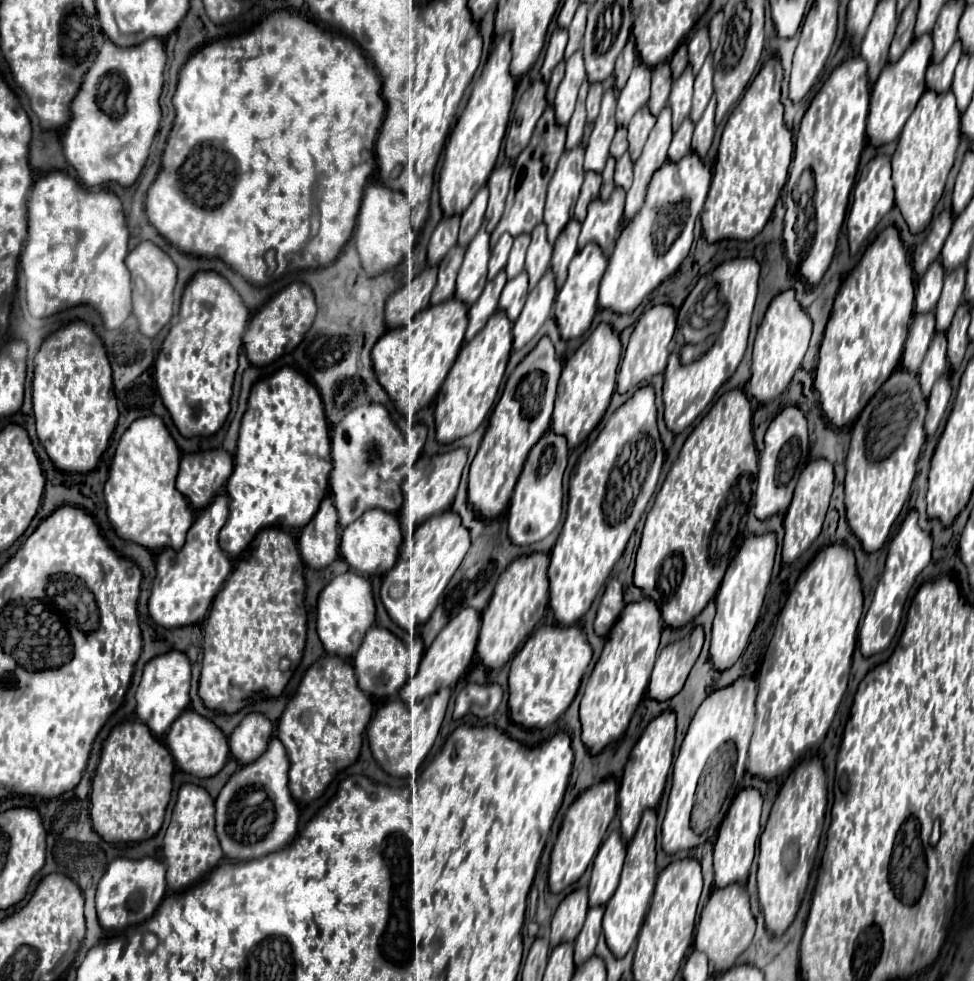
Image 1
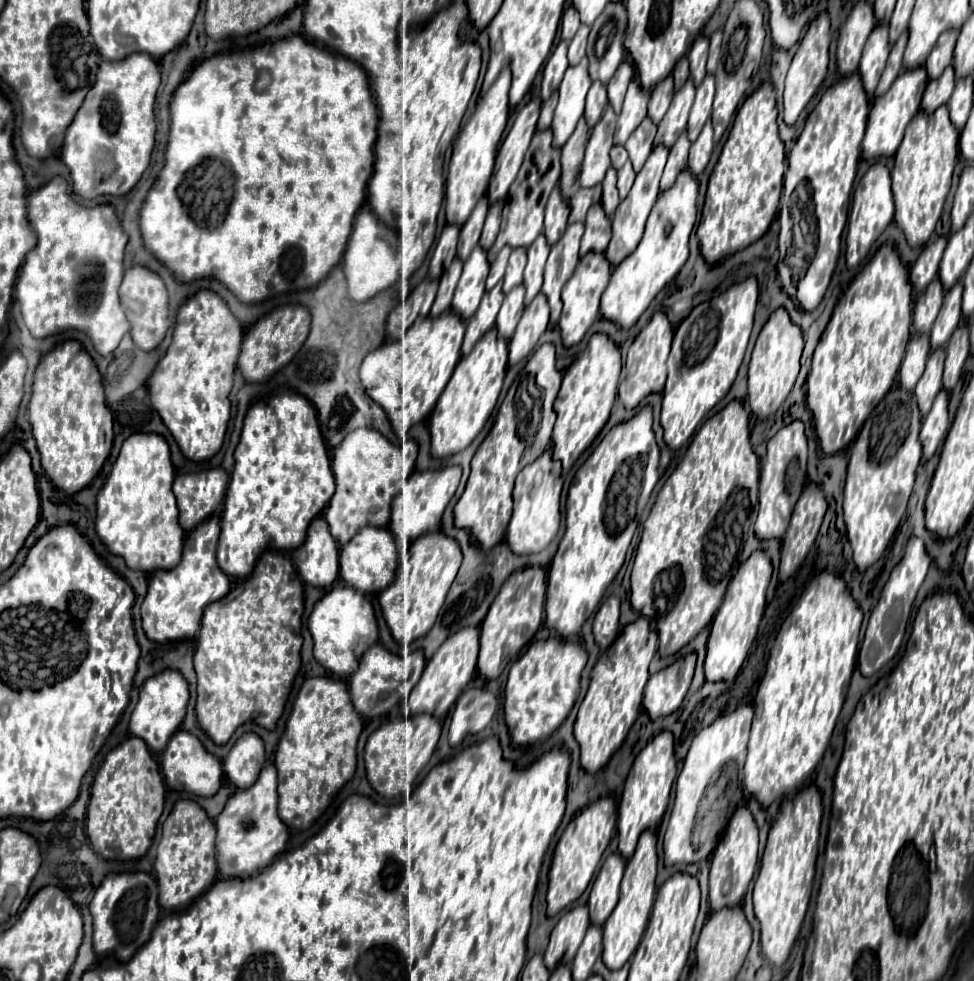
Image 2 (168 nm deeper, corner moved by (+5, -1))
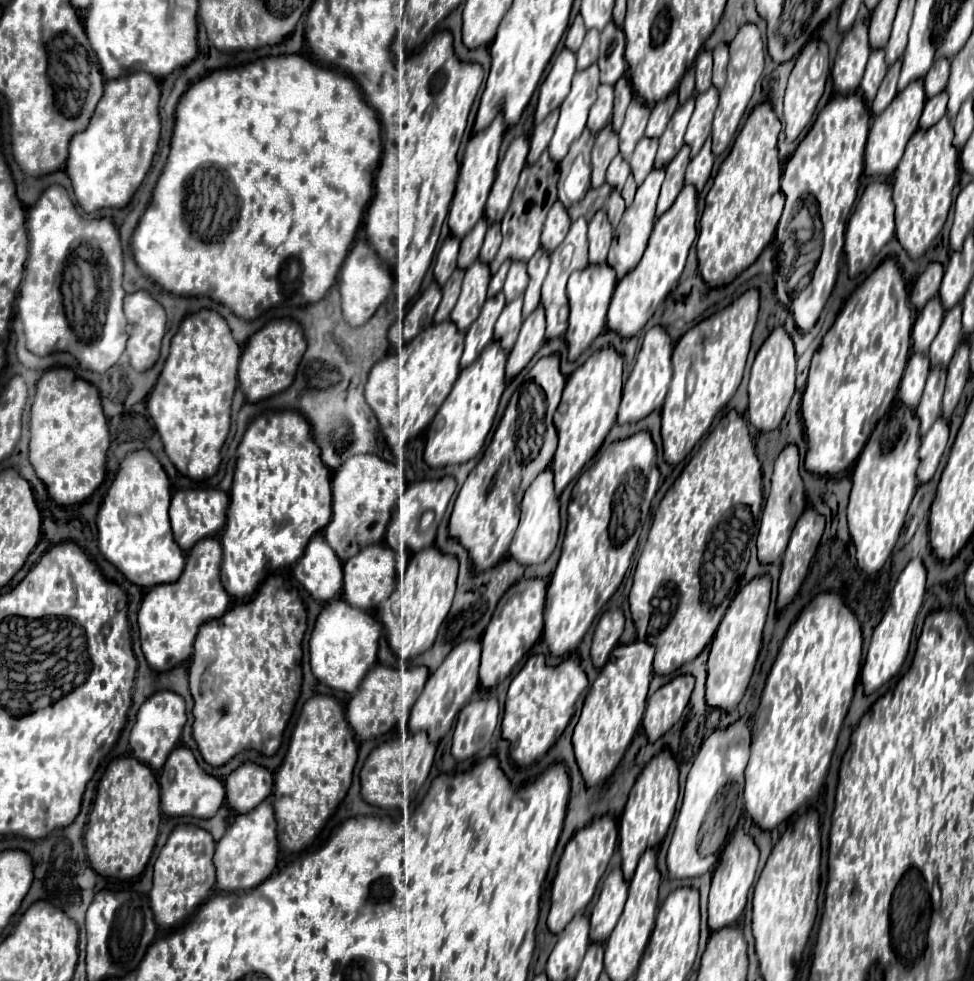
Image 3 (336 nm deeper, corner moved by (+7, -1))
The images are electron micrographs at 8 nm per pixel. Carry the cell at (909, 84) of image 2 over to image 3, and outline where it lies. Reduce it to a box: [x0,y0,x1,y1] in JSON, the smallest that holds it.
[865,78,927,174]

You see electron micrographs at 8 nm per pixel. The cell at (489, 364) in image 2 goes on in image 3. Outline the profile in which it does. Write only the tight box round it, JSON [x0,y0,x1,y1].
[425,340,507,468]

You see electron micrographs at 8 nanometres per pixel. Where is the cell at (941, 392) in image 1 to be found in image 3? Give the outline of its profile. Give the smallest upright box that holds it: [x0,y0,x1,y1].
[917,416,949,482]

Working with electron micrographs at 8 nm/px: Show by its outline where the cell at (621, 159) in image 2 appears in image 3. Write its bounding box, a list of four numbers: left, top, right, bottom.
[607,154,631,190]

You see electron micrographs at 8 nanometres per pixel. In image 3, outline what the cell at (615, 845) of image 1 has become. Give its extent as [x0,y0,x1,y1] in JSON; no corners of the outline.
[591,868,627,942]

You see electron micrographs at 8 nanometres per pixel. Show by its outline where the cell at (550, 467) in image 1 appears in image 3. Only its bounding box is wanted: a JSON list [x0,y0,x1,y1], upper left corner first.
[509,468,561,566]

